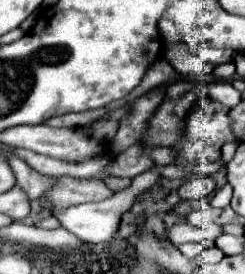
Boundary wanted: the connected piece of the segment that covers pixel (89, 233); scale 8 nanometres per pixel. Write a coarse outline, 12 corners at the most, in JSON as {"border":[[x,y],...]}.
{"border":[[154,171],[96,203],[70,205],[54,217],[86,243],[116,235],[120,217],[158,181]]}

